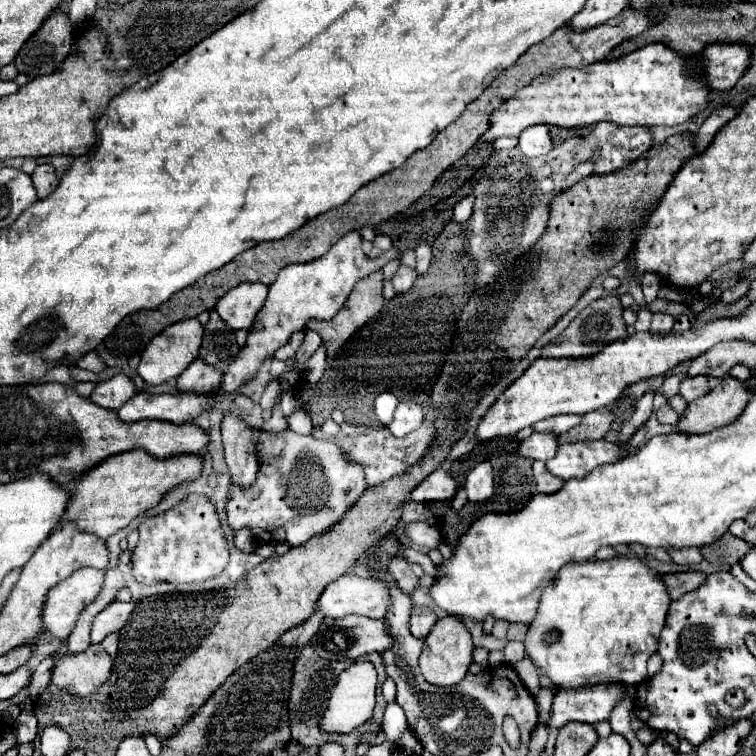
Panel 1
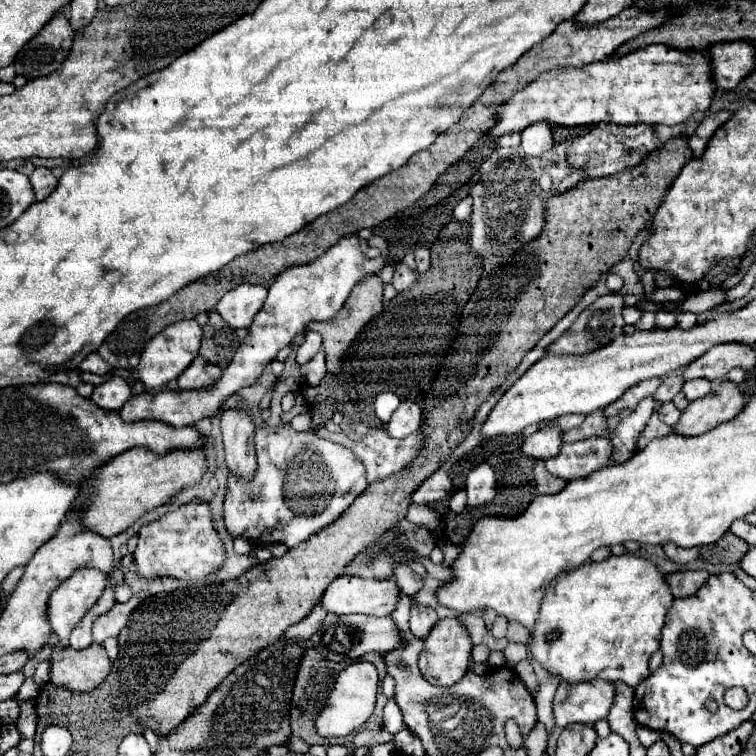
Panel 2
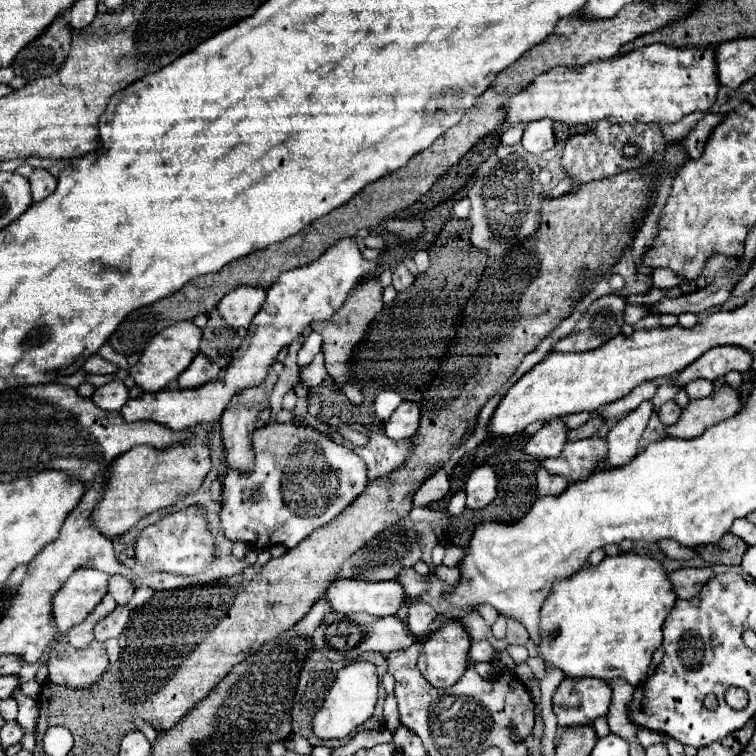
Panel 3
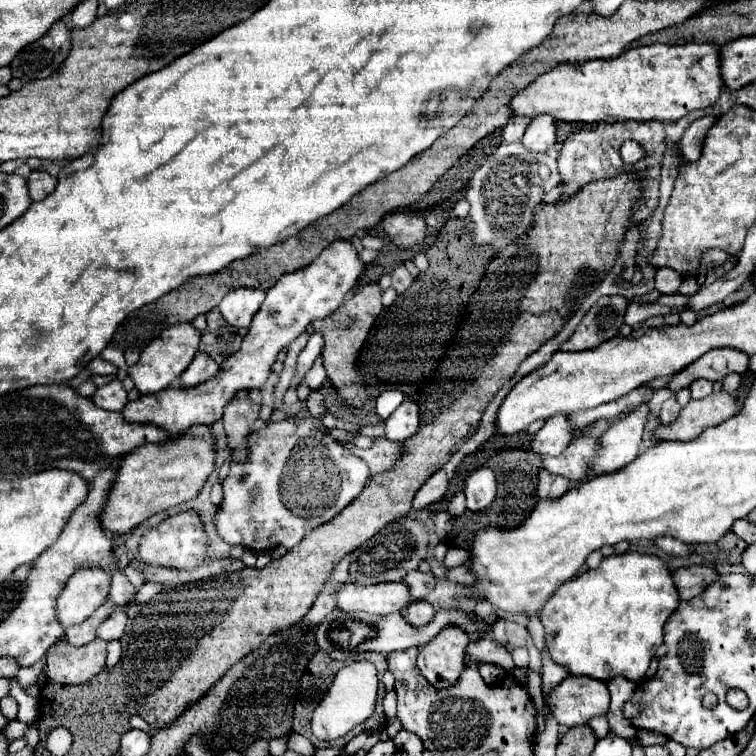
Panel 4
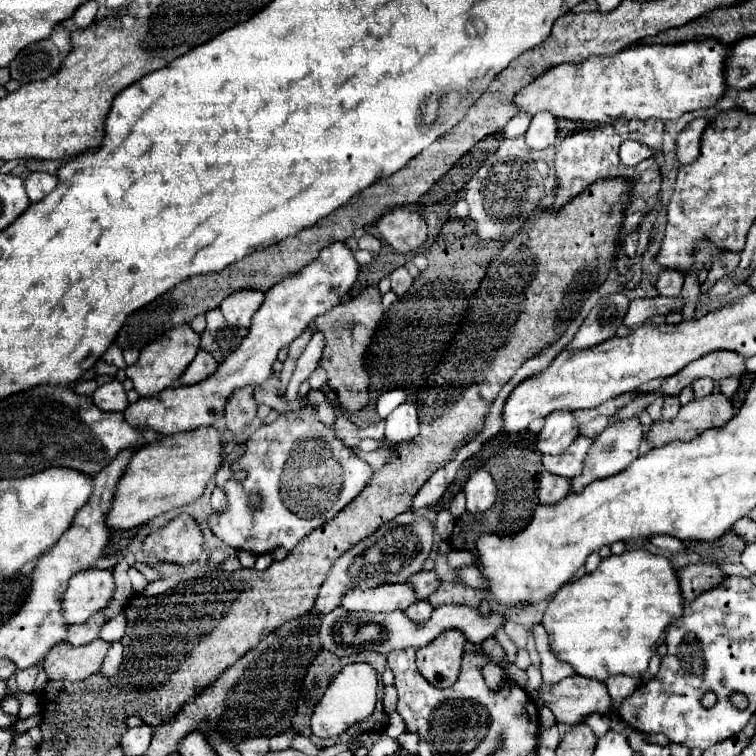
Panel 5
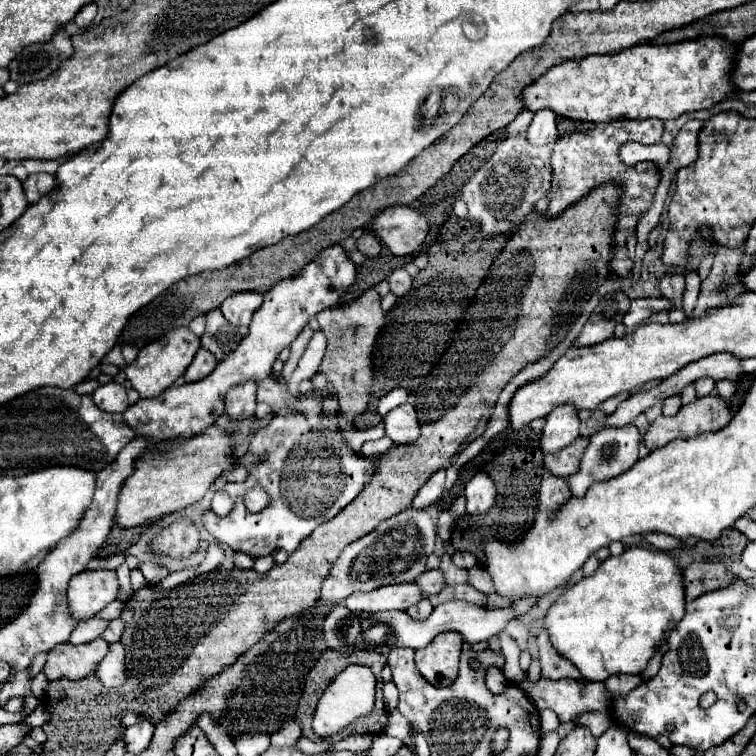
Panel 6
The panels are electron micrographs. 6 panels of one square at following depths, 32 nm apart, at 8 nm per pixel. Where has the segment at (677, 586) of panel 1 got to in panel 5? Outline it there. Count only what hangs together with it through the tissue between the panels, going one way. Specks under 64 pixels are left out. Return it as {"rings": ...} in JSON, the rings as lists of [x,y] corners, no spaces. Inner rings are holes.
{"rings":[[[690,564],[680,568],[676,574],[684,602],[690,602],[704,590],[720,584],[724,578],[724,572],[716,564]]]}

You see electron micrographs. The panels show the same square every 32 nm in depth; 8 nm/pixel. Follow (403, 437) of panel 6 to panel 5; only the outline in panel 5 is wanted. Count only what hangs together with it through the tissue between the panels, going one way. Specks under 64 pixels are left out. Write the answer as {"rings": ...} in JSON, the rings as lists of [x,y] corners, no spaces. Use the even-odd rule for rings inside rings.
{"rings":[[[414,402],[400,404],[384,422],[386,422],[386,440],[392,444],[412,440],[420,430],[418,408]]]}

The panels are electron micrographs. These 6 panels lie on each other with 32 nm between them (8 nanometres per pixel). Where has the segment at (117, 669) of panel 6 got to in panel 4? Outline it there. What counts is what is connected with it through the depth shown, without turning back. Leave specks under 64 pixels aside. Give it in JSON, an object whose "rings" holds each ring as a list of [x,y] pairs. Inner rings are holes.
{"rings":[[[110,640],[110,642],[108,642],[108,658],[106,658],[108,668],[114,666],[114,664],[120,660],[120,652],[122,652],[120,642],[118,642],[118,640]]]}

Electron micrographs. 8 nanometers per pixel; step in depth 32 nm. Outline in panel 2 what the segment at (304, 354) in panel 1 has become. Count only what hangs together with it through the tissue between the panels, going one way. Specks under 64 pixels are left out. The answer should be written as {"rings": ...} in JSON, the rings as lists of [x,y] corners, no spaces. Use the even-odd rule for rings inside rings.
{"rings":[[[306,332],[306,340],[304,340],[304,344],[296,350],[296,362],[298,362],[298,364],[308,362],[308,360],[320,350],[320,346],[322,346],[322,338],[320,338],[320,334],[316,334],[316,332]]]}

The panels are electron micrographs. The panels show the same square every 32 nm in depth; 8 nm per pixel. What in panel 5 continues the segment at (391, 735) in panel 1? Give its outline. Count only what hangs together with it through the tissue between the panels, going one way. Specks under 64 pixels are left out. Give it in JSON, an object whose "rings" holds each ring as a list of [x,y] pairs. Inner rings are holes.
{"rings":[[[388,686],[388,688],[384,690],[384,710],[386,710],[388,716],[392,716],[392,714],[396,712],[396,702],[398,702],[398,698],[396,698],[396,688],[394,688],[394,686]]]}

